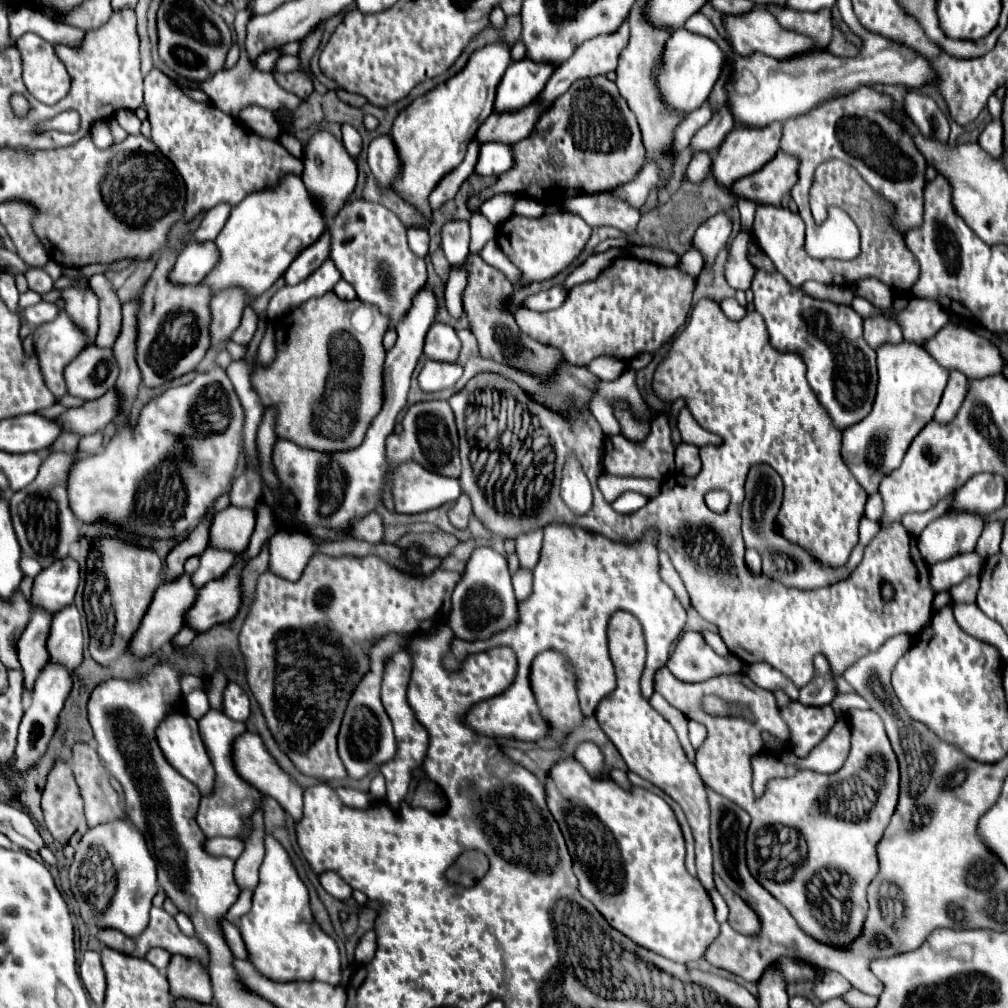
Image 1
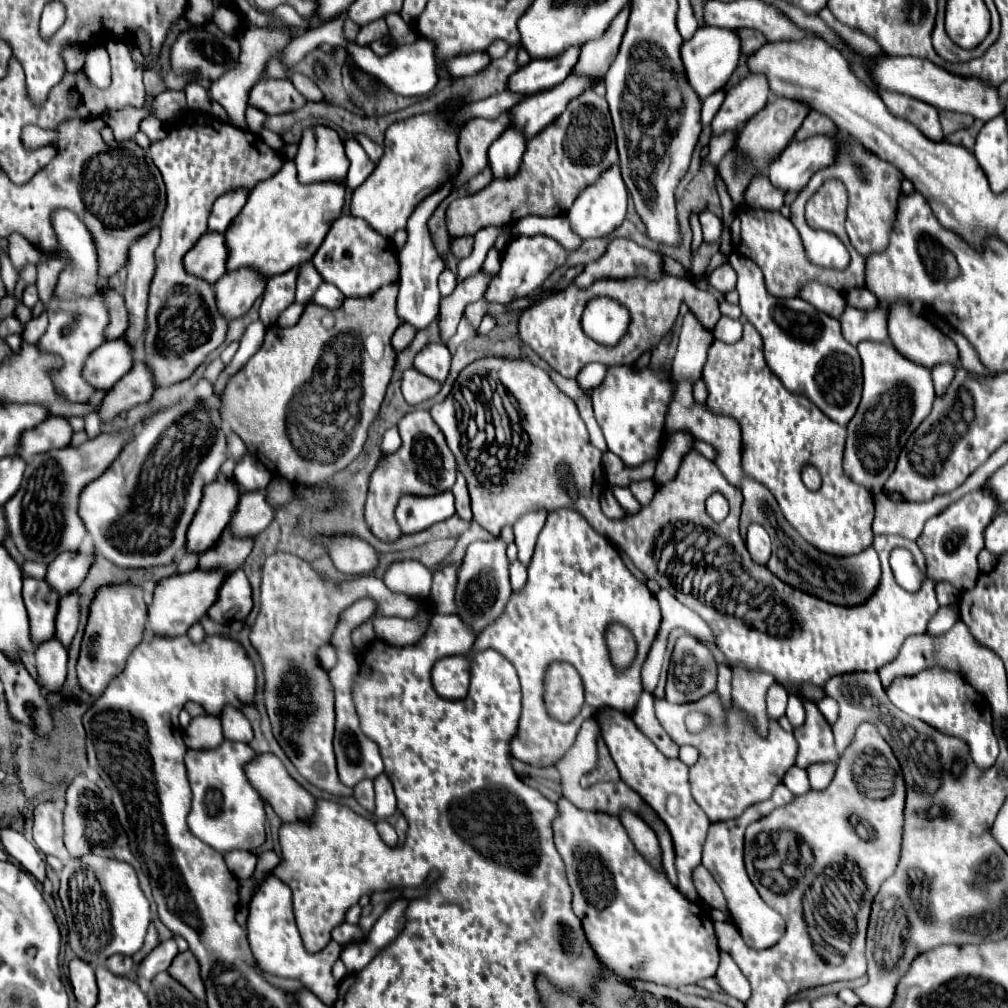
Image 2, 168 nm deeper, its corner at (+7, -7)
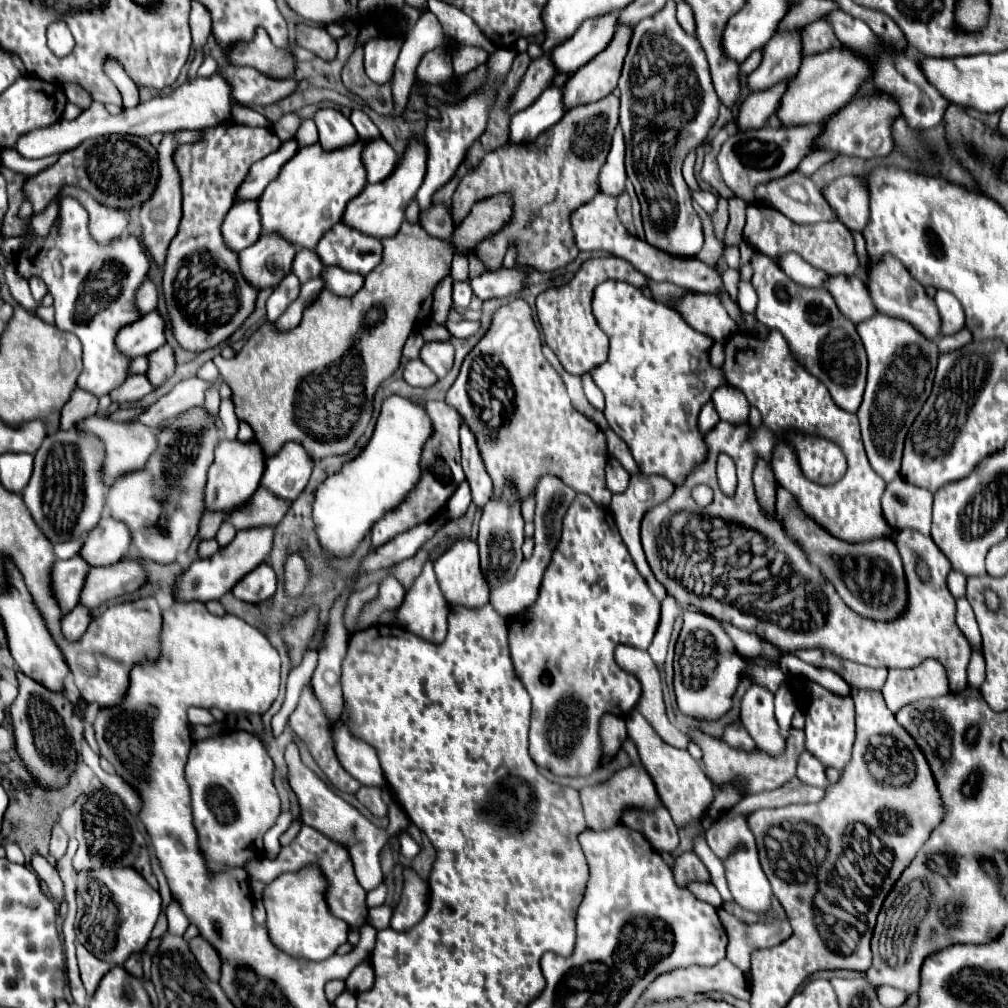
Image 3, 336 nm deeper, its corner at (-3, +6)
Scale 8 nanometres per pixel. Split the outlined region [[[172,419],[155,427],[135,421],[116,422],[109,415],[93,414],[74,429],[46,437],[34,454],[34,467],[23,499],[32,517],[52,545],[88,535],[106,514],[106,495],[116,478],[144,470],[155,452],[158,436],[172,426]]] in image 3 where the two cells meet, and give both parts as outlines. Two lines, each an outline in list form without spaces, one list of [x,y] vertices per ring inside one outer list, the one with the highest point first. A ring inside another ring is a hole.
[[[93,414],[88,418],[83,418],[75,424],[74,430],[79,433],[96,436],[104,446],[105,456],[101,470],[101,479],[106,489],[115,483],[116,478],[123,477],[130,472],[144,470],[149,457],[155,452],[158,436],[168,427],[172,426],[172,419],[161,421],[155,427],[145,426],[135,421],[116,422],[111,420],[109,415]]]
[[[74,429],[46,437],[34,454],[34,467],[23,499],[32,517],[52,545],[88,535],[106,514],[108,489],[101,479],[105,451],[96,436]]]

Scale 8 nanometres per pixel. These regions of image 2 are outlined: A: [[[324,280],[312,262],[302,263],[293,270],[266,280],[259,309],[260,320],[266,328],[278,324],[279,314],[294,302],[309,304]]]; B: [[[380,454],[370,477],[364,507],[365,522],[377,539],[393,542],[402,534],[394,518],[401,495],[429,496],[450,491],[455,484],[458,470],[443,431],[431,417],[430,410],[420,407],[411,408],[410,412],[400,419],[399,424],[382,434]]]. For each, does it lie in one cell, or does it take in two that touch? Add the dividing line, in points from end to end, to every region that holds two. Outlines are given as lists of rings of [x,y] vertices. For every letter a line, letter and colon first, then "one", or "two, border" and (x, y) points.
A: two, border (300, 266), (295, 282), (294, 301)
B: two, border (396, 426), (400, 437), (400, 444), (392, 453), (381, 455)

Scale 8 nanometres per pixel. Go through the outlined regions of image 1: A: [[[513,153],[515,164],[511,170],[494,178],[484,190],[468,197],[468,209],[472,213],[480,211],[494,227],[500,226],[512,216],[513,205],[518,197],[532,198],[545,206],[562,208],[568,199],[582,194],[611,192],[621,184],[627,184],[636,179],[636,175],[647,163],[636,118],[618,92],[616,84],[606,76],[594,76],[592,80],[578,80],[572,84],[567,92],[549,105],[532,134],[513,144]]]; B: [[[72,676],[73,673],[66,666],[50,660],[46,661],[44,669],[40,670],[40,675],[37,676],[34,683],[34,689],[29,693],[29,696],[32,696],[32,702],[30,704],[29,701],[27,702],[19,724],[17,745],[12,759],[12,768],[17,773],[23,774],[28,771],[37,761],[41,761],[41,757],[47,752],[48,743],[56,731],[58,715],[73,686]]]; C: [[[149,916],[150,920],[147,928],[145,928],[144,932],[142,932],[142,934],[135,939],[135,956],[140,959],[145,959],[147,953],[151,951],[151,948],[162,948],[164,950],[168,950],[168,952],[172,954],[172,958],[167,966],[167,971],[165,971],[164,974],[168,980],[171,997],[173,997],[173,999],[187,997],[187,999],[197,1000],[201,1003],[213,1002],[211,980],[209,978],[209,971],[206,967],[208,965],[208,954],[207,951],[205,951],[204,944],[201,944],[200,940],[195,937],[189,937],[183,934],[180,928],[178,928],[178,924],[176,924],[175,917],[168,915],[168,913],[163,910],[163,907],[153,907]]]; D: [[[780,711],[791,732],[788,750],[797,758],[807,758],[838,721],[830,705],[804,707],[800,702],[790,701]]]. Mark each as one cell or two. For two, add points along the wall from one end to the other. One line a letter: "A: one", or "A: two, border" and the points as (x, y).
A: two, border (517, 197), (512, 194), (494, 195), (480, 210)
B: one
C: two, border (172, 955), (174, 953), (186, 955), (206, 965)
D: one

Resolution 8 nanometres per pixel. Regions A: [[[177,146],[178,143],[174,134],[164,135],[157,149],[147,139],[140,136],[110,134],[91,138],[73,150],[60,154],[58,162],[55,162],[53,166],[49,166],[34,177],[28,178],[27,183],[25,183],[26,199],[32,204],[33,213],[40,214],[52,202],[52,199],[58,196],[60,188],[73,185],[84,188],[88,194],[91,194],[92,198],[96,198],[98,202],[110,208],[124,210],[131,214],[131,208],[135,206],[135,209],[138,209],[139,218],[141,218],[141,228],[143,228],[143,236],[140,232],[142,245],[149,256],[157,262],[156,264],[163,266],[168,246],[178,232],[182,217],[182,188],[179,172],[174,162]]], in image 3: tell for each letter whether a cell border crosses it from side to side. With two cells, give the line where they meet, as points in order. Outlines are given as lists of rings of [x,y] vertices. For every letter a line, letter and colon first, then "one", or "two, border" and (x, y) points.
A: two, border (157, 149), (157, 183), (150, 196), (137, 208)

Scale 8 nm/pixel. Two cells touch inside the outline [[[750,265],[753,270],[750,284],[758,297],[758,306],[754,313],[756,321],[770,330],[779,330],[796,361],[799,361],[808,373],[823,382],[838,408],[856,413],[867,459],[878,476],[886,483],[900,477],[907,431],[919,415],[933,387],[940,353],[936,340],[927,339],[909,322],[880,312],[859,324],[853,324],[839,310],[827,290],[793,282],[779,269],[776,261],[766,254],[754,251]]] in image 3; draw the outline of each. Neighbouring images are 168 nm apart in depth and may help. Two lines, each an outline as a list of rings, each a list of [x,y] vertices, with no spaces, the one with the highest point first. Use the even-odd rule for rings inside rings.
[[[754,251],[750,265],[753,270],[750,284],[752,284],[758,297],[758,306],[756,306],[754,313],[756,321],[770,330],[779,330],[783,334],[783,338],[787,341],[796,361],[799,361],[800,365],[808,370],[808,373],[823,382],[838,408],[846,412],[857,413],[866,388],[868,360],[861,337],[857,333],[856,324],[844,316],[827,290],[793,282],[783,270],[779,269],[776,261],[767,257],[766,254]]]
[[[877,312],[856,324],[868,360],[866,388],[856,416],[871,468],[886,483],[900,477],[907,431],[927,401],[940,353],[936,340],[927,339],[909,322]]]

